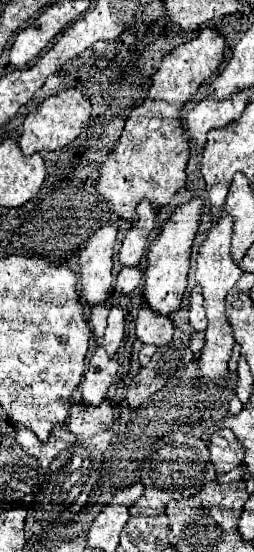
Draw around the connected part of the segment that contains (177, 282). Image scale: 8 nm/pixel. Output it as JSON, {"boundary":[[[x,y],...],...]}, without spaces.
{"boundary":[[[198,198],[190,200],[184,206],[178,206],[172,218],[162,226],[162,232],[152,240],[148,248],[148,268],[144,274],[146,280],[144,280],[142,294],[150,304],[150,308],[164,316],[180,308],[182,294],[186,290],[186,274],[190,268],[190,248],[200,222],[200,210],[202,210],[202,202]]]}

